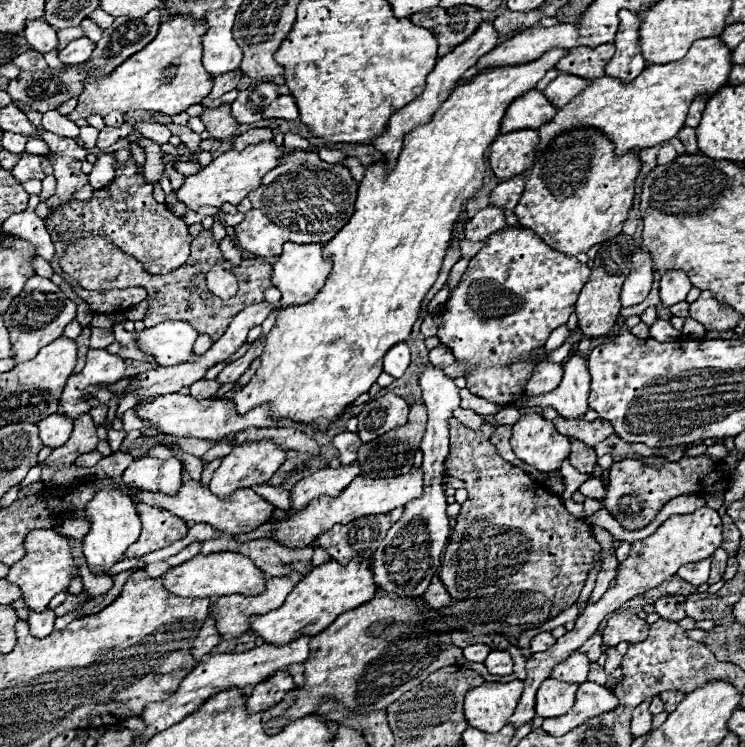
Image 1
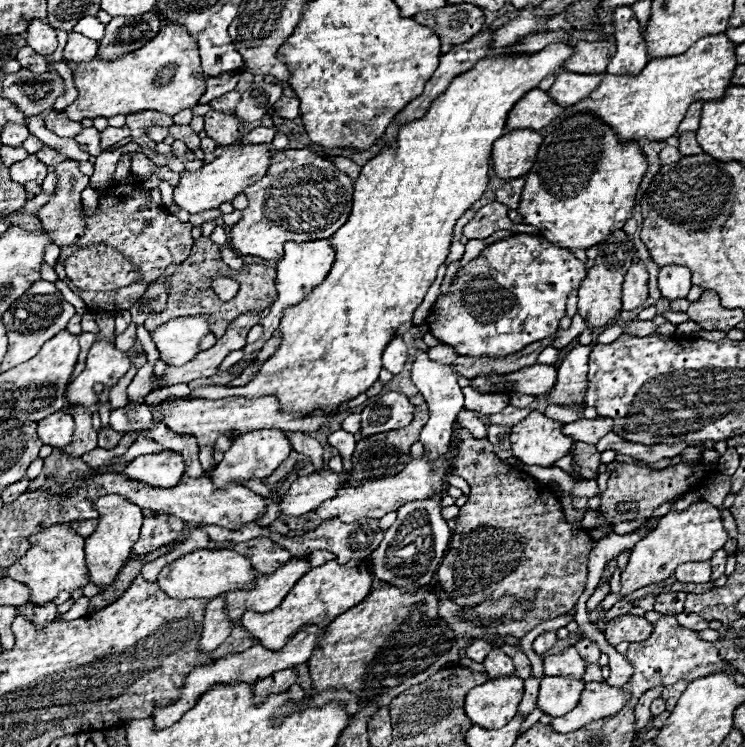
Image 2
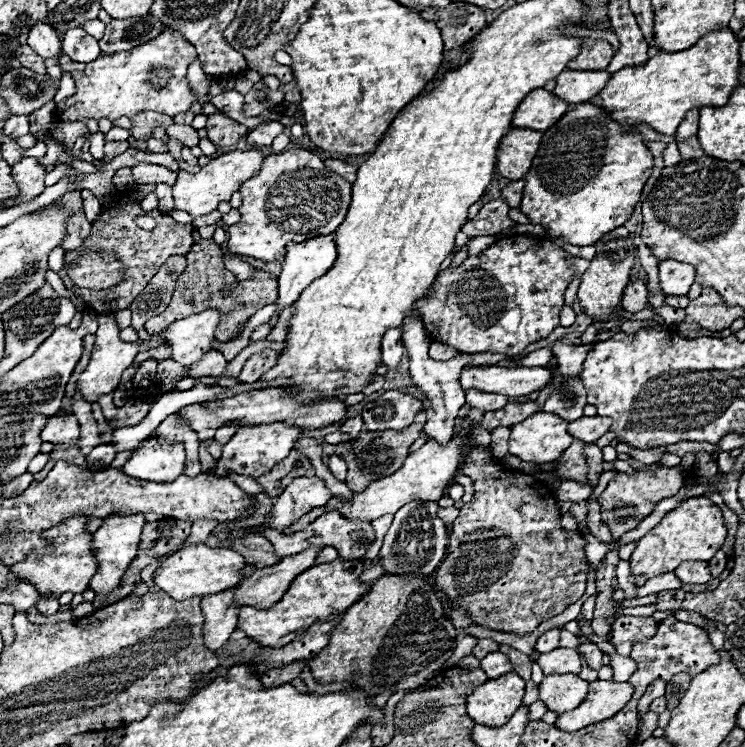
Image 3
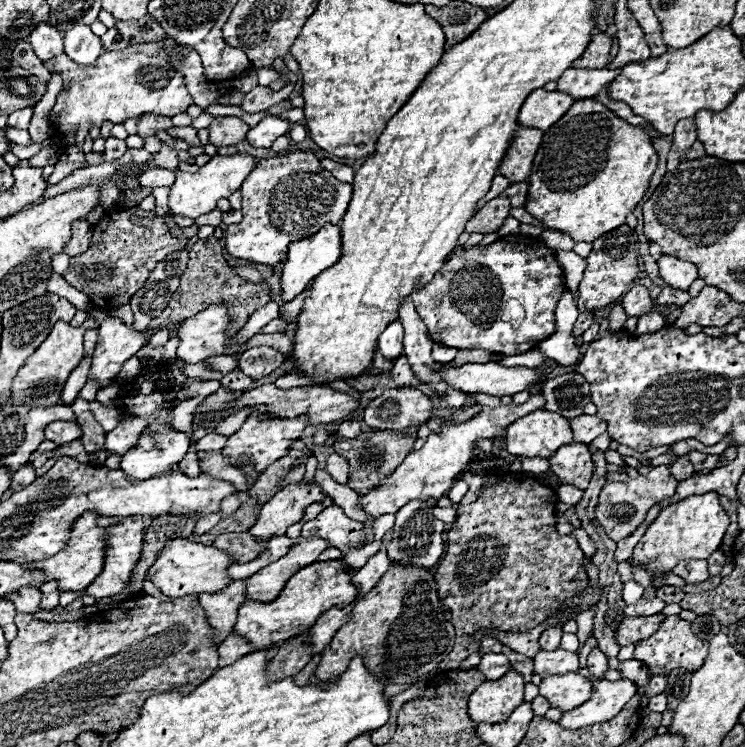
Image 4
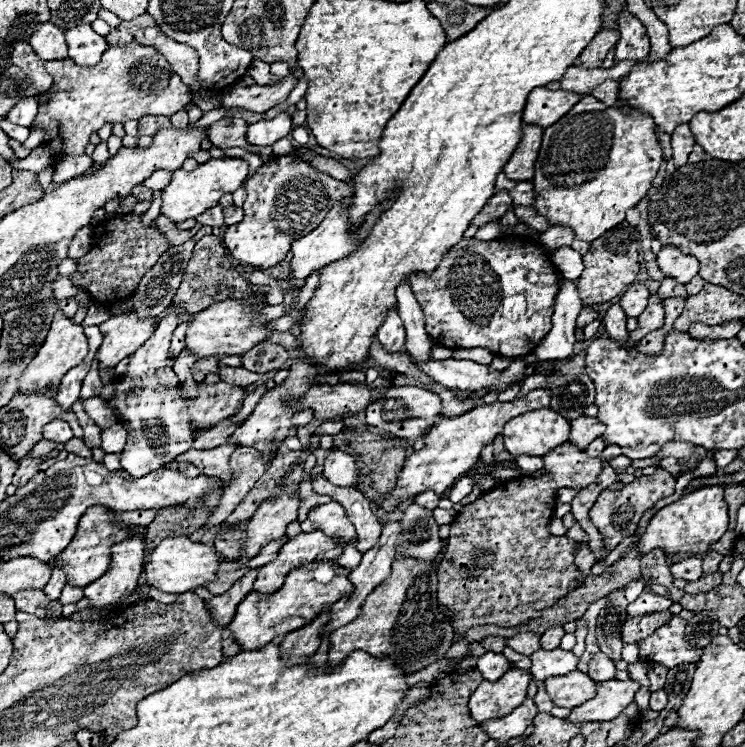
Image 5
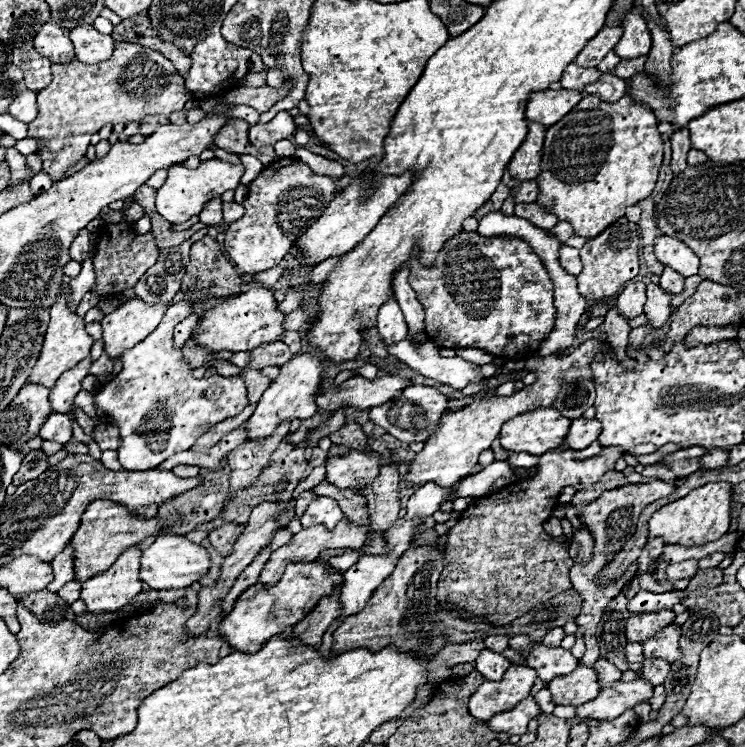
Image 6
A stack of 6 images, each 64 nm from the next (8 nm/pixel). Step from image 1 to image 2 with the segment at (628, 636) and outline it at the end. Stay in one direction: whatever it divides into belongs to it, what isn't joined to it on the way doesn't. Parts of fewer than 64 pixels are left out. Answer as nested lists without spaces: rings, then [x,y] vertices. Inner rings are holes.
[[[622,614],[606,624],[604,634],[612,646],[616,646],[624,640],[626,642],[644,642],[644,638],[648,638],[648,634],[652,634],[652,626],[654,624],[642,616]]]

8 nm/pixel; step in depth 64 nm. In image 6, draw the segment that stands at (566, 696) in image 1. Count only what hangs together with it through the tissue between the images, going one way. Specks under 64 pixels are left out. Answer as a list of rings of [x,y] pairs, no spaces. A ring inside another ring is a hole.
[[[578,664],[574,672],[550,680],[548,690],[556,704],[580,706],[580,704],[596,698],[596,694],[600,694],[598,674],[594,668]]]

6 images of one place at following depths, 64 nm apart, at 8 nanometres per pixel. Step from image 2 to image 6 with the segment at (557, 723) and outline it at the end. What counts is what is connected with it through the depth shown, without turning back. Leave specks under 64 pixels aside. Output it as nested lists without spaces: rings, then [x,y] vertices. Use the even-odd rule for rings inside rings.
[[[644,678],[632,682],[616,682],[608,688],[602,688],[592,702],[578,706],[576,716],[594,720],[612,720],[640,702],[650,702],[650,698],[652,698],[652,684]]]

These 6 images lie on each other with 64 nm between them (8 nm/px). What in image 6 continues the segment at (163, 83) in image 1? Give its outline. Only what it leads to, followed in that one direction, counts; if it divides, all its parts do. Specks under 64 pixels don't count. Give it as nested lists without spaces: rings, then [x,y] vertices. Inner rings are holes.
[[[120,42],[114,48],[112,58],[96,64],[84,64],[72,60],[70,64],[54,64],[54,78],[48,88],[38,92],[38,114],[28,124],[28,138],[36,138],[38,150],[36,156],[42,158],[42,172],[46,172],[54,182],[60,180],[60,174],[84,158],[90,144],[90,134],[96,134],[104,124],[118,122],[140,122],[144,116],[170,116],[184,108],[192,96],[184,90],[184,78],[176,72],[172,62],[160,52],[144,48],[132,42]]]

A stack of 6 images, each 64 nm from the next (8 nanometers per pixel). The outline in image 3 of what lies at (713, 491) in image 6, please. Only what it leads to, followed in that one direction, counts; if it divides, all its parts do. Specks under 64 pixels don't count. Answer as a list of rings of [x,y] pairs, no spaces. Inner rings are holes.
[[[696,496],[696,498],[688,498],[684,500],[678,508],[670,510],[658,526],[654,526],[644,538],[640,538],[636,542],[636,550],[632,552],[630,556],[630,566],[632,566],[632,574],[634,576],[648,576],[648,578],[654,578],[658,574],[664,574],[664,572],[672,572],[676,570],[682,562],[686,560],[710,560],[724,544],[726,540],[726,524],[724,524],[724,516],[722,516],[722,510],[706,496]]]

